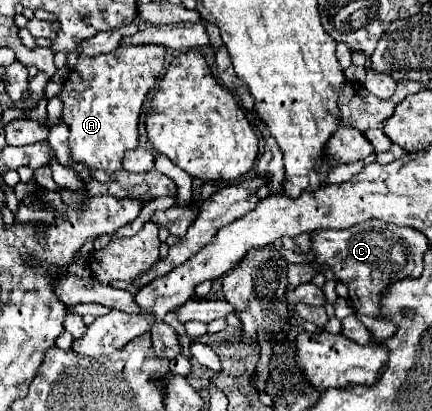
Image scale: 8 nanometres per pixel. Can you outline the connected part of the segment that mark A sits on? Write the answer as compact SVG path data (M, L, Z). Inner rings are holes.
M120 46L114 52L100 56L78 56L78 64L70 70L64 90L60 98L64 102L62 118L70 126L70 158L72 162L86 164L88 170L104 170L118 172L122 170L122 158L126 150L134 150L138 146L138 118L142 112L142 104L154 84L160 78L164 64L164 48L162 46Z

